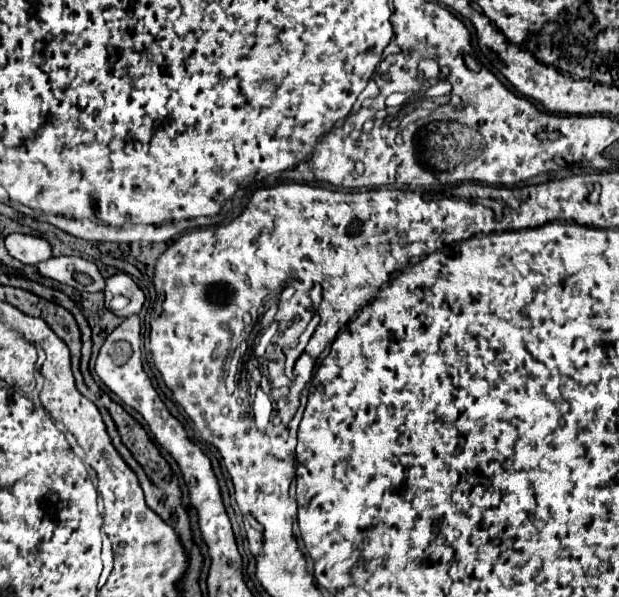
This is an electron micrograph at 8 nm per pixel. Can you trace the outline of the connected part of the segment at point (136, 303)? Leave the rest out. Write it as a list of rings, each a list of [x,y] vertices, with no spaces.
[[[115,274],[111,278],[107,278],[107,286],[105,286],[105,300],[111,300],[113,296],[127,296],[129,304],[119,312],[119,316],[131,316],[137,314],[145,302],[145,294],[141,292],[141,288],[131,280],[131,276],[127,274]]]

